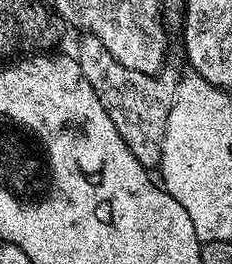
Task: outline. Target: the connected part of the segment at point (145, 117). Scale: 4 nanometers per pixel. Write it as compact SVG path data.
M87 35L79 38L80 46L74 50L76 62L82 67L82 75L86 75L86 83L94 89L98 103L110 115L114 127L118 127L118 135L130 147L134 159L145 169L152 171L160 164L162 142L166 131L166 119L170 119L170 107L176 94L177 74L161 72L159 75L130 71L130 67L122 67L106 47L96 37Z

